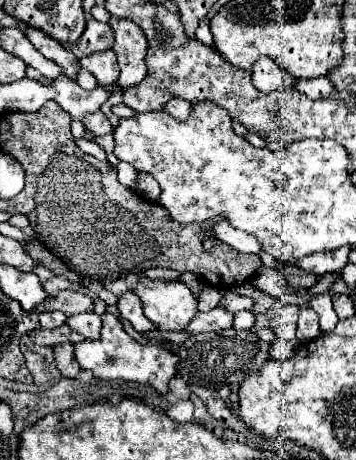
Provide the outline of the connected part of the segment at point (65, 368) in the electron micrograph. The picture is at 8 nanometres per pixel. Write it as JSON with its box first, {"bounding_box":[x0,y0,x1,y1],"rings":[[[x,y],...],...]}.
{"bounding_box":[53,344,81,378],"rings":[[[57,344],[57,346],[53,346],[53,354],[55,354],[55,364],[57,364],[59,372],[65,378],[75,378],[81,368],[73,356],[73,344]]]}

